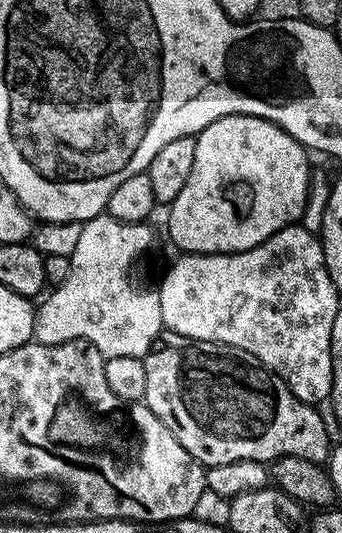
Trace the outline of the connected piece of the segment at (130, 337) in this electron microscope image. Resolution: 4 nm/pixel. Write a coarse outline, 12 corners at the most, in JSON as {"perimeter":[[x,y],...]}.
{"perimeter":[[151,224],[79,226],[70,275],[36,309],[37,345],[144,357],[164,329],[132,282]]}

